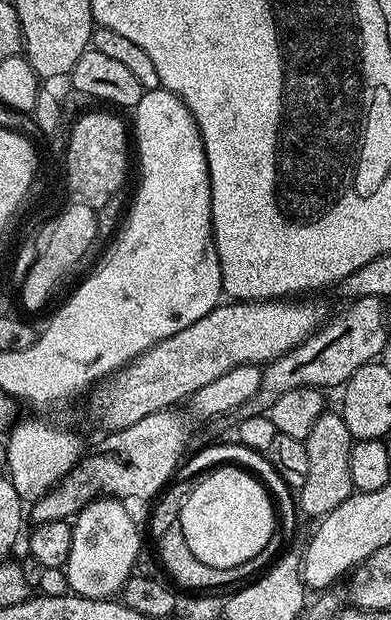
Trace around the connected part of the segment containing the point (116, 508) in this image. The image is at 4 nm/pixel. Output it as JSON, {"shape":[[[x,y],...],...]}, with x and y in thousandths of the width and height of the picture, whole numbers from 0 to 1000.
{"shape":[[[261,800],[215,816],[184,844],[187,876],[164,918],[176,924],[174,950],[205,965],[289,965],[307,960],[332,927],[343,924],[340,911],[361,894],[361,861],[350,856],[350,848],[320,816],[327,815],[317,808]]]}

